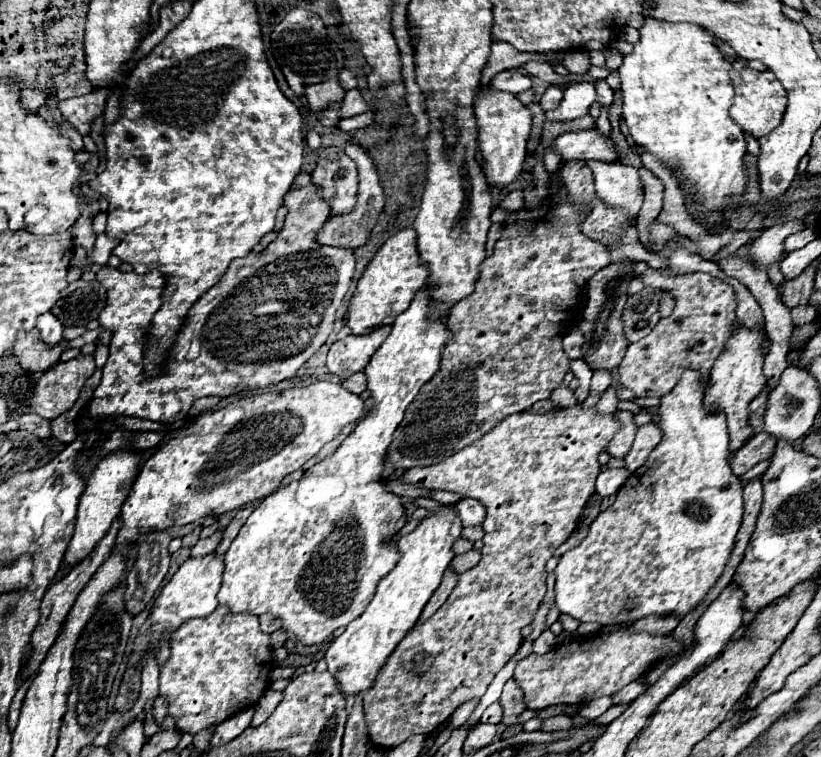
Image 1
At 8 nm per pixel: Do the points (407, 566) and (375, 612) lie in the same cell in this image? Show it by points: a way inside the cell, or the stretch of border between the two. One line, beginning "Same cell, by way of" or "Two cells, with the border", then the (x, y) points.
Same cell, by way of (378, 612)

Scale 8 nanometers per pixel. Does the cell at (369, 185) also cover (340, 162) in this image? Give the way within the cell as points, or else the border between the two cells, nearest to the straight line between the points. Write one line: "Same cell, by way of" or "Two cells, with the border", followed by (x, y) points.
Two cells, with the border (331, 216), (348, 214), (354, 210), (357, 203), (357, 188), (359, 185), (357, 165), (353, 159), (346, 155), (345, 150)

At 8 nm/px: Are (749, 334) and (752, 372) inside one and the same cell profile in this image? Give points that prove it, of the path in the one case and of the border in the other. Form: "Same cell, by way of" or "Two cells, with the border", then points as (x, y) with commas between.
Same cell, by way of (749, 351)

